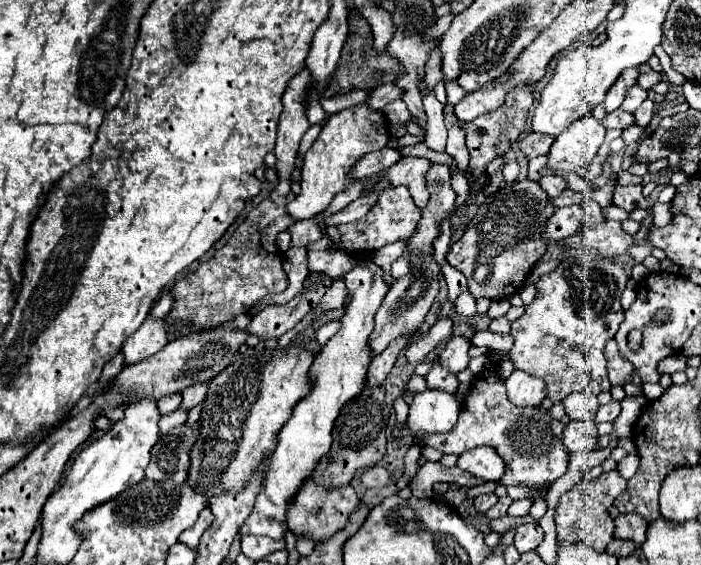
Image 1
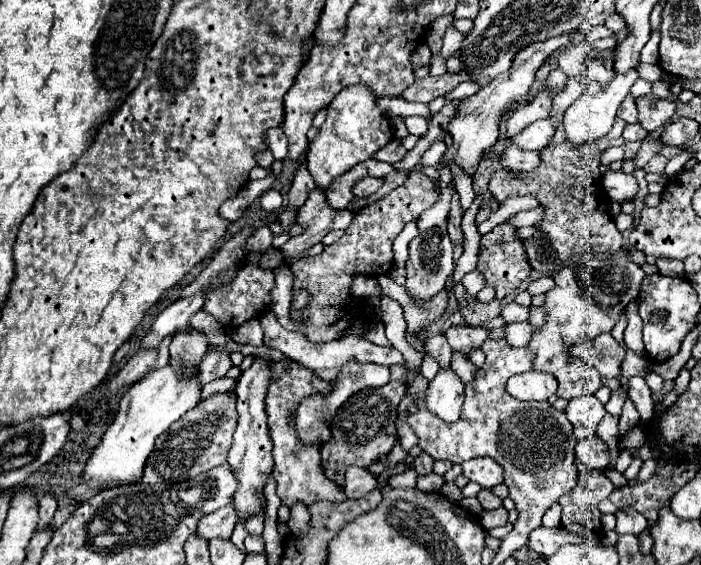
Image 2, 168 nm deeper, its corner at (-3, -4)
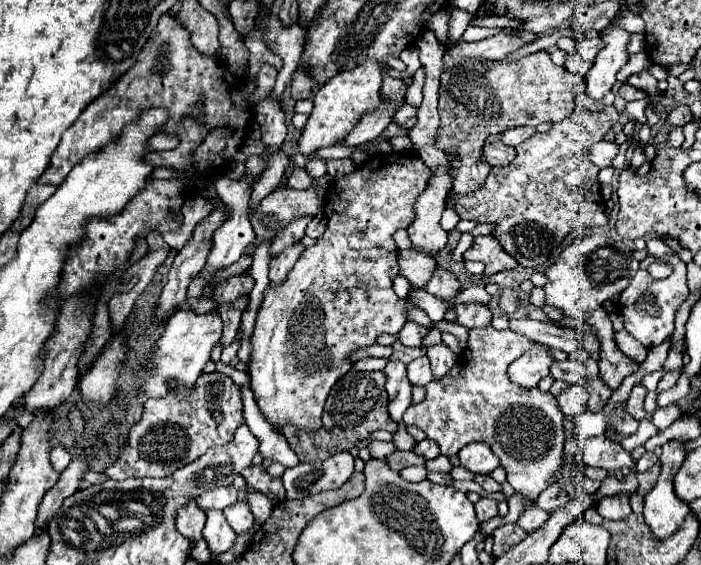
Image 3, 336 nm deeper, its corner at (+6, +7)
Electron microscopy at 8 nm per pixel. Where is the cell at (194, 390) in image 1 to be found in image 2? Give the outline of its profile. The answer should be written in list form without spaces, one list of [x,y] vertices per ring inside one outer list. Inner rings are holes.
[[[220,350],[206,352],[206,356],[204,356],[202,364],[200,364],[200,374],[198,374],[200,386],[204,386],[204,384],[208,384],[212,380],[224,378],[230,368],[232,368],[230,352],[220,352]]]

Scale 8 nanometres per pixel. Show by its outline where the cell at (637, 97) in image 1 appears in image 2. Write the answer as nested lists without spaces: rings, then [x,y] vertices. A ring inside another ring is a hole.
[[[638,78],[630,88],[630,94],[634,98],[642,98],[644,94],[650,94],[650,92],[652,92],[652,84],[648,80],[642,80],[642,78]]]

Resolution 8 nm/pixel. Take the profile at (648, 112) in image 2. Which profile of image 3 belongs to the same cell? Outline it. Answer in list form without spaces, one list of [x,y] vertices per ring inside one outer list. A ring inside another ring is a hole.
[[[641,71],[641,73],[635,73],[627,79],[629,85],[633,87],[639,87],[639,89],[645,89],[649,97],[657,97],[659,91],[657,91],[657,79],[649,73],[649,71]]]

